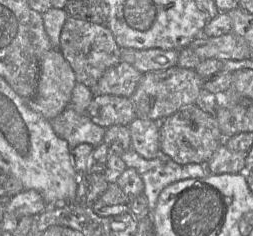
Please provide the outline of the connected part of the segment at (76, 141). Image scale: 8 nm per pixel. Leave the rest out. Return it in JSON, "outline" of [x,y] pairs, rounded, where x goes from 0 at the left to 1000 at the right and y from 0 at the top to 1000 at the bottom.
{"outline":[[[273,449],[198,517],[217,564],[261,593],[281,631],[324,606],[379,623],[407,602],[419,559],[419,542],[375,525],[344,487],[308,483]]]}

